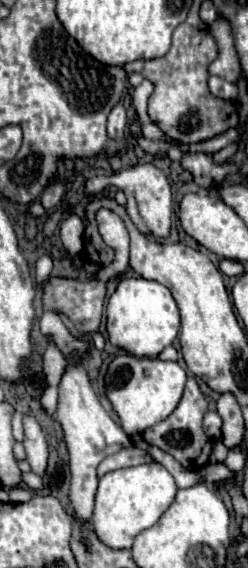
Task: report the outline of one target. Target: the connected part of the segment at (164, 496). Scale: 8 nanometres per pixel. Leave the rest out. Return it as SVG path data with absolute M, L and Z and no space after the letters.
M148 462L132 468L120 468L104 474L96 492L94 508L94 532L96 536L114 550L130 550L134 538L154 526L166 512L176 496L176 482L172 474L158 462Z

